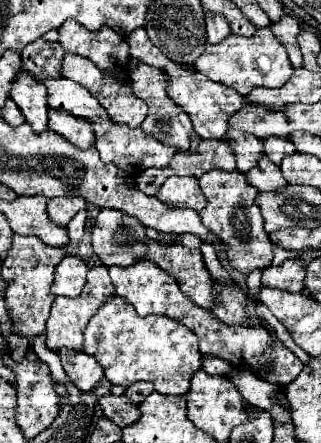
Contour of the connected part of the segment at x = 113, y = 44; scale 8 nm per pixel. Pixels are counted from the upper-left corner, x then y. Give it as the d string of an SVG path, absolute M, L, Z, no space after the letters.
M67 19L59 29L59 43L65 51L75 51L77 55L91 59L105 73L125 75L123 71L129 61L129 45L109 27L89 31L83 25L77 25L77 21Z

